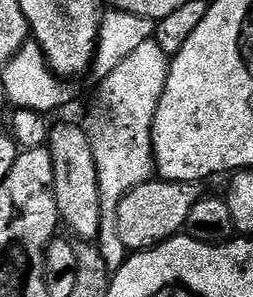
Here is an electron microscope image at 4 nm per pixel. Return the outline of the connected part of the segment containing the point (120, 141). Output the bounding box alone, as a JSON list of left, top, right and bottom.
[84,44,168,276]

